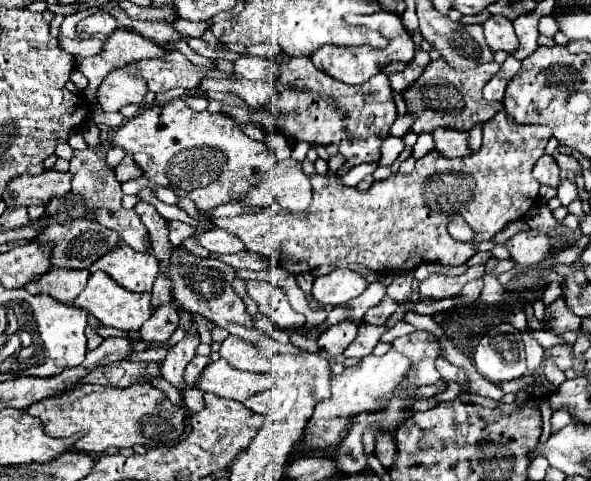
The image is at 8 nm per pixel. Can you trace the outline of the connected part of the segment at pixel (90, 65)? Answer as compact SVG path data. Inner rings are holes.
M116 29L110 37L108 43L104 45L104 49L88 59L78 59L78 71L82 71L86 75L88 85L83 91L83 95L88 101L95 101L97 97L98 85L104 81L104 77L114 71L120 69L124 65L142 61L142 59L154 59L166 53L164 47L160 47L158 43L144 39L142 35L128 31L128 29Z

